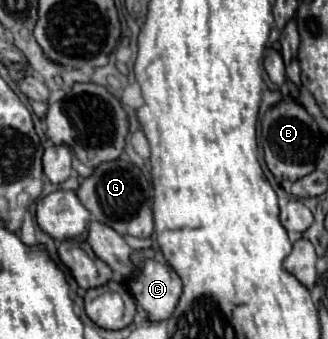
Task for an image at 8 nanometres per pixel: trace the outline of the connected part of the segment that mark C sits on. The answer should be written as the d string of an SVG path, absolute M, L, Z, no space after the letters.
M144 260L140 276L128 280L128 290L134 300L146 310L148 320L162 322L168 320L180 300L182 280L178 274L162 260Z

